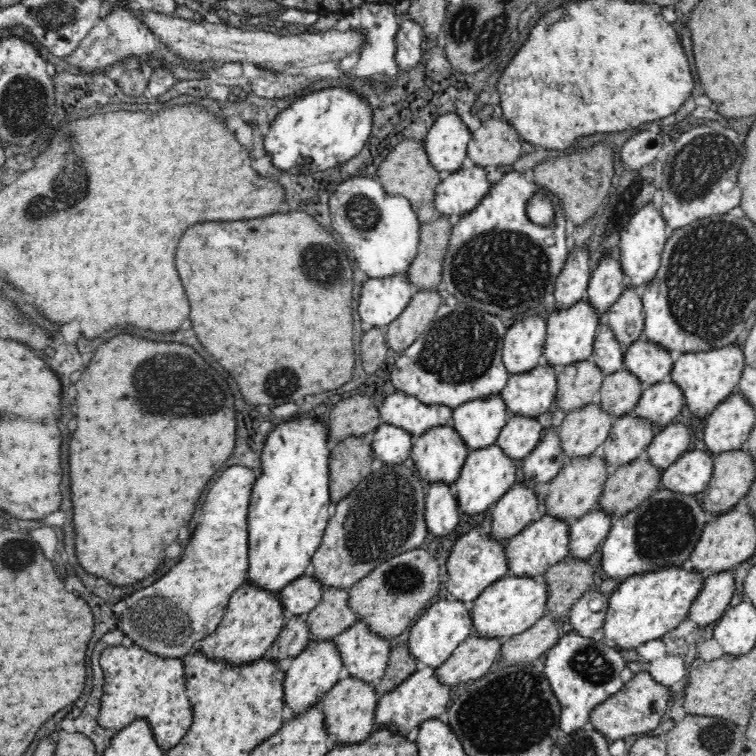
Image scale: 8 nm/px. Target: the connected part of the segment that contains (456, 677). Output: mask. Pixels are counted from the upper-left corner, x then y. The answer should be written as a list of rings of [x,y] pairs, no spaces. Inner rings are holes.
[[[474,633],[464,639],[436,669],[436,678],[446,686],[465,686],[482,678],[498,656],[502,640]]]

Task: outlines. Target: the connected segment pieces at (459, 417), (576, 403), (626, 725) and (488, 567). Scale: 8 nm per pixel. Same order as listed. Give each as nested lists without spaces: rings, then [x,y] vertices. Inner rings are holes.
[[[501,394],[474,398],[453,410],[452,425],[469,450],[494,444],[510,412]]]
[[[592,360],[559,365],[556,368],[557,391],[555,399],[560,410],[572,412],[590,402],[600,402],[604,371]]]
[[[644,665],[637,666],[634,677],[624,684],[622,689],[594,708],[591,712],[590,722],[594,729],[607,738],[609,743],[622,740],[631,734],[644,735],[660,724],[660,718],[668,708],[669,689],[670,687],[656,682]]]
[[[487,521],[456,540],[447,558],[448,580],[444,583],[451,596],[460,602],[475,601],[484,589],[509,573],[506,541],[494,541],[487,530]]]

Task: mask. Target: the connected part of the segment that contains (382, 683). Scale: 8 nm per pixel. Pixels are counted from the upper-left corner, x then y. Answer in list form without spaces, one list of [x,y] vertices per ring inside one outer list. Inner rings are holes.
[[[407,644],[397,645],[391,648],[384,676],[372,684],[373,689],[381,697],[394,690],[408,676],[414,674],[418,667],[419,663],[412,656]]]

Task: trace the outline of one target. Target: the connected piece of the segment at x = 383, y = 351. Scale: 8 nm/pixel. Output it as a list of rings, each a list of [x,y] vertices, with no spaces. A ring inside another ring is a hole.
[[[374,326],[364,332],[360,340],[362,366],[368,374],[374,374],[391,354],[385,339],[386,328]]]

